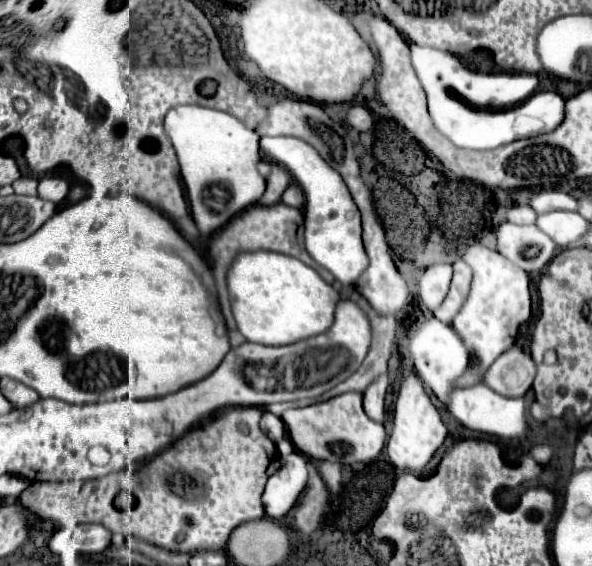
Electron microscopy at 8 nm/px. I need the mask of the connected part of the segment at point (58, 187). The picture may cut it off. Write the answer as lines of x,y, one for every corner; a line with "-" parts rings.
44,177
38,183
38,197
46,199
46,201
60,203
68,195
68,191
70,191
70,185
60,177

